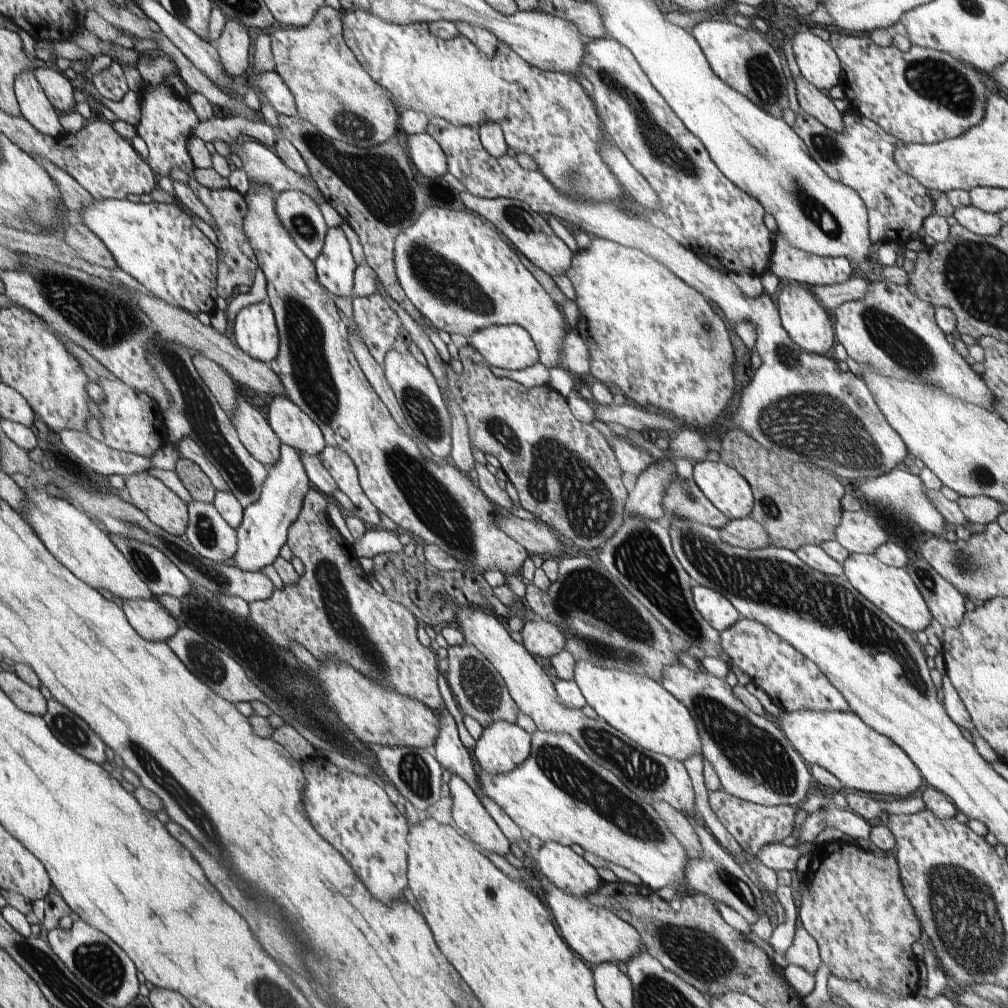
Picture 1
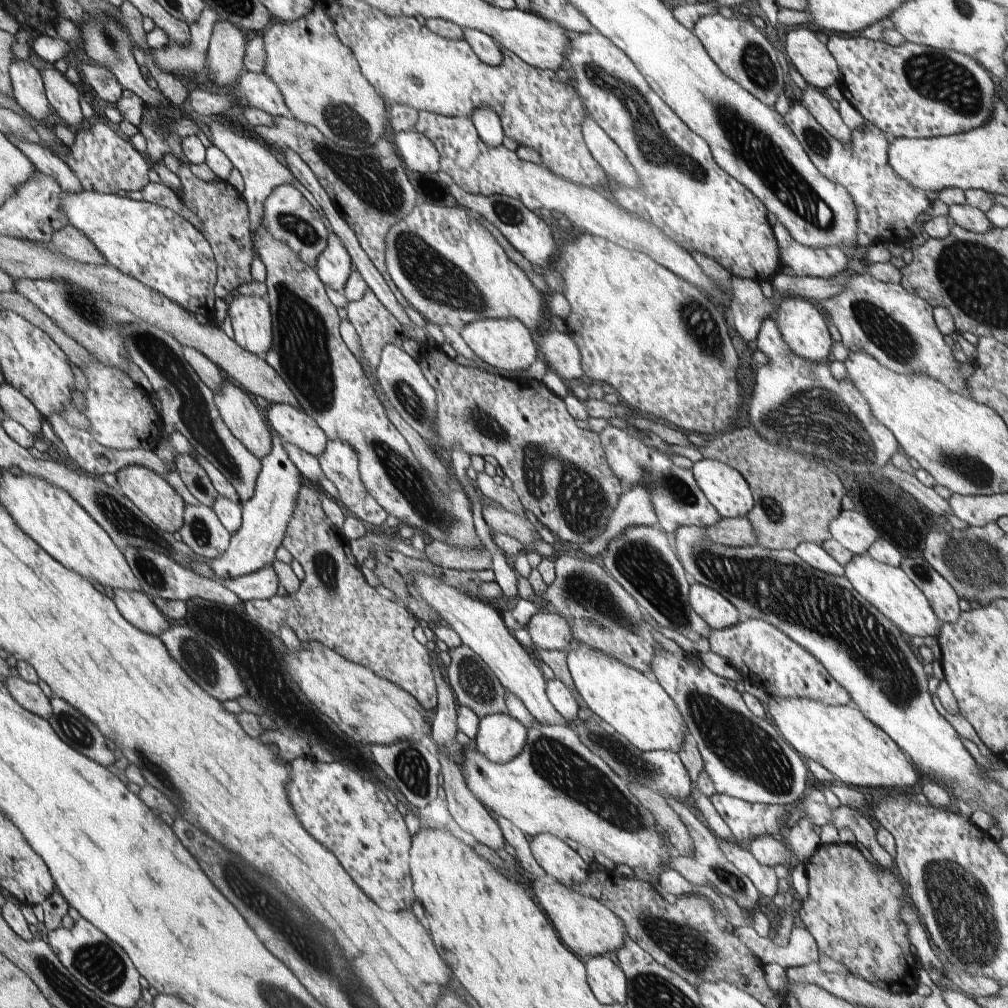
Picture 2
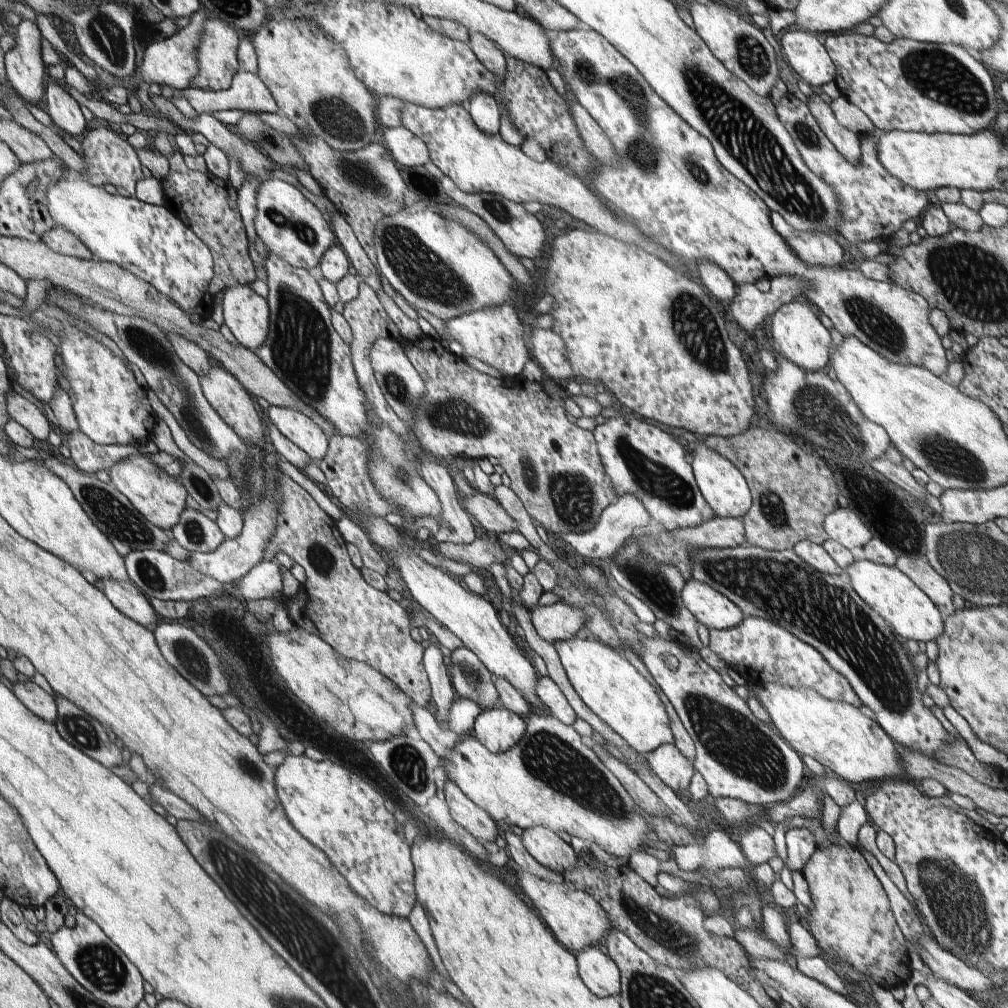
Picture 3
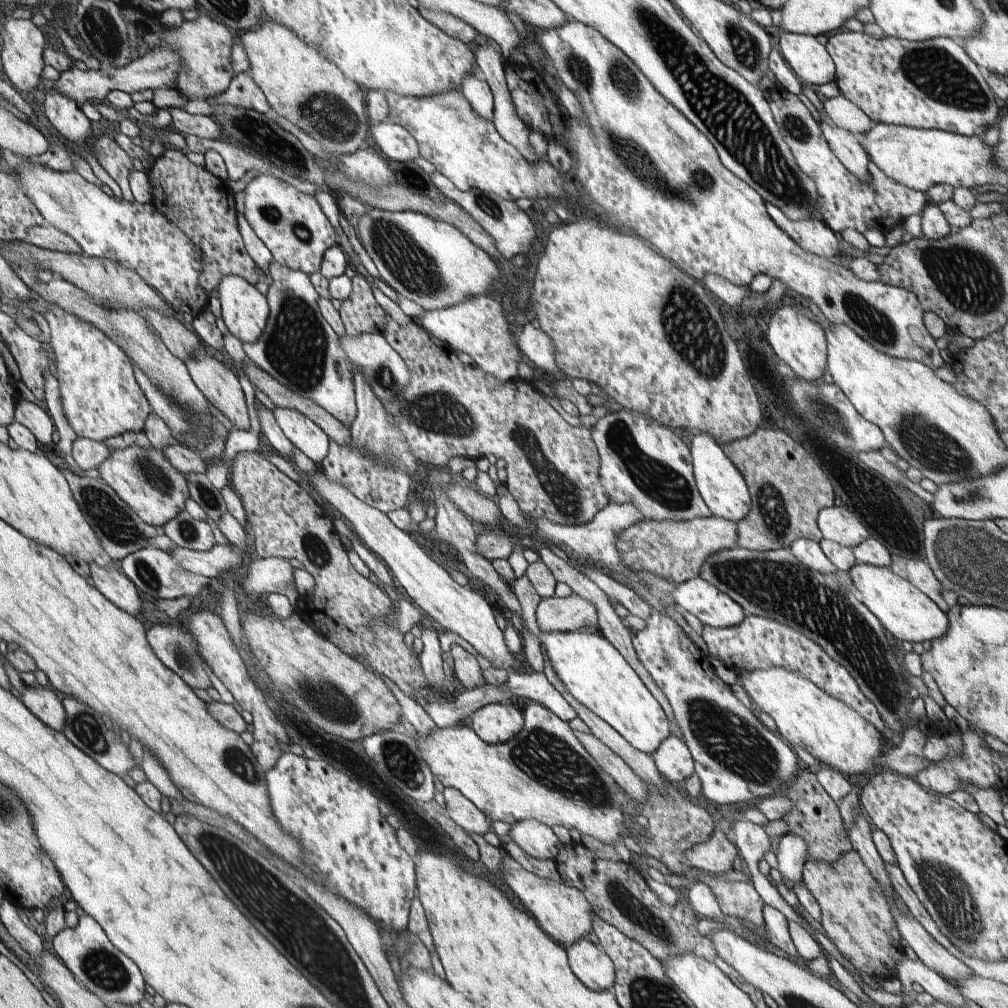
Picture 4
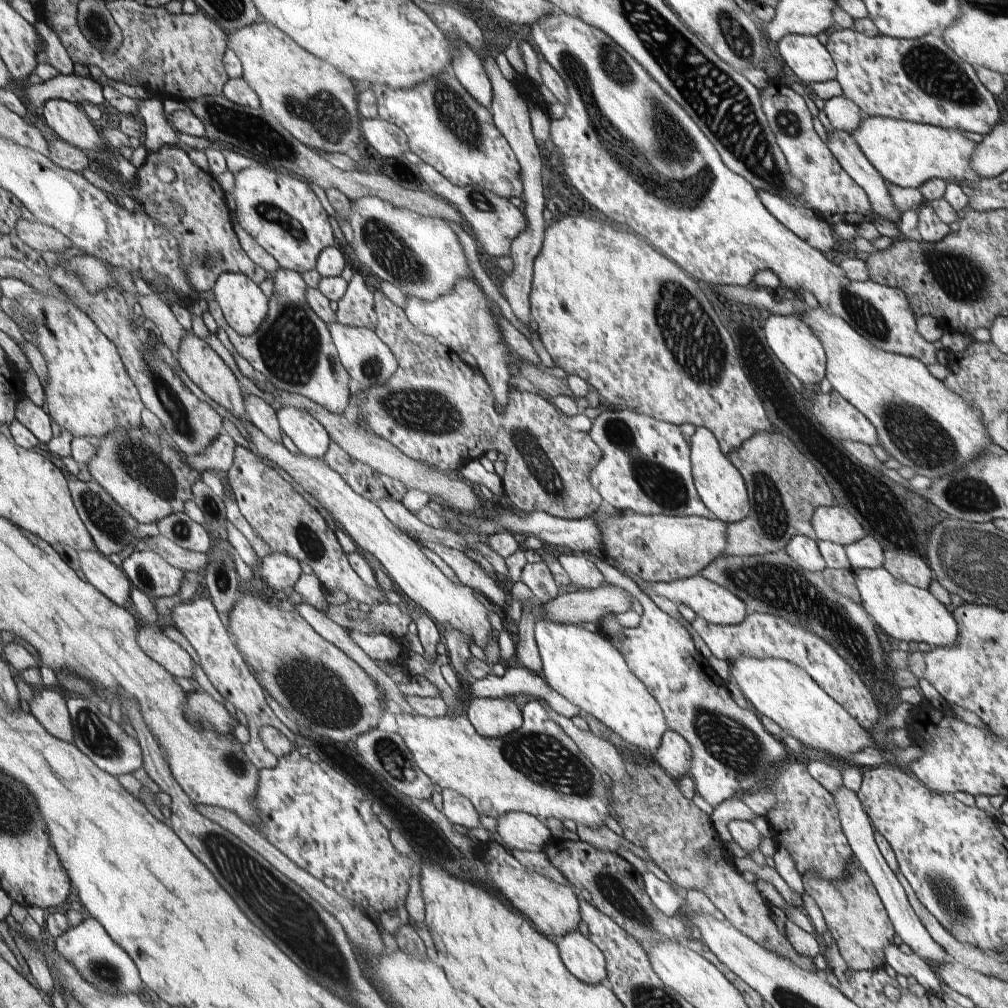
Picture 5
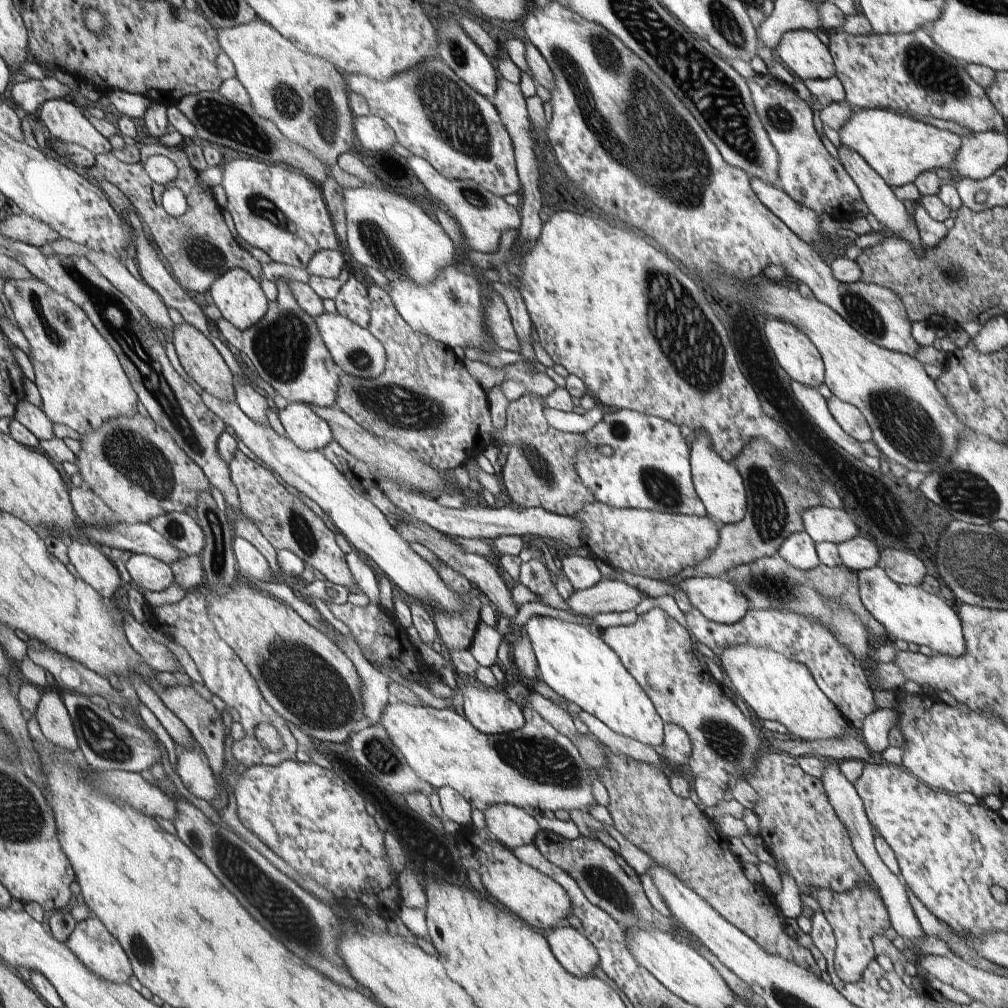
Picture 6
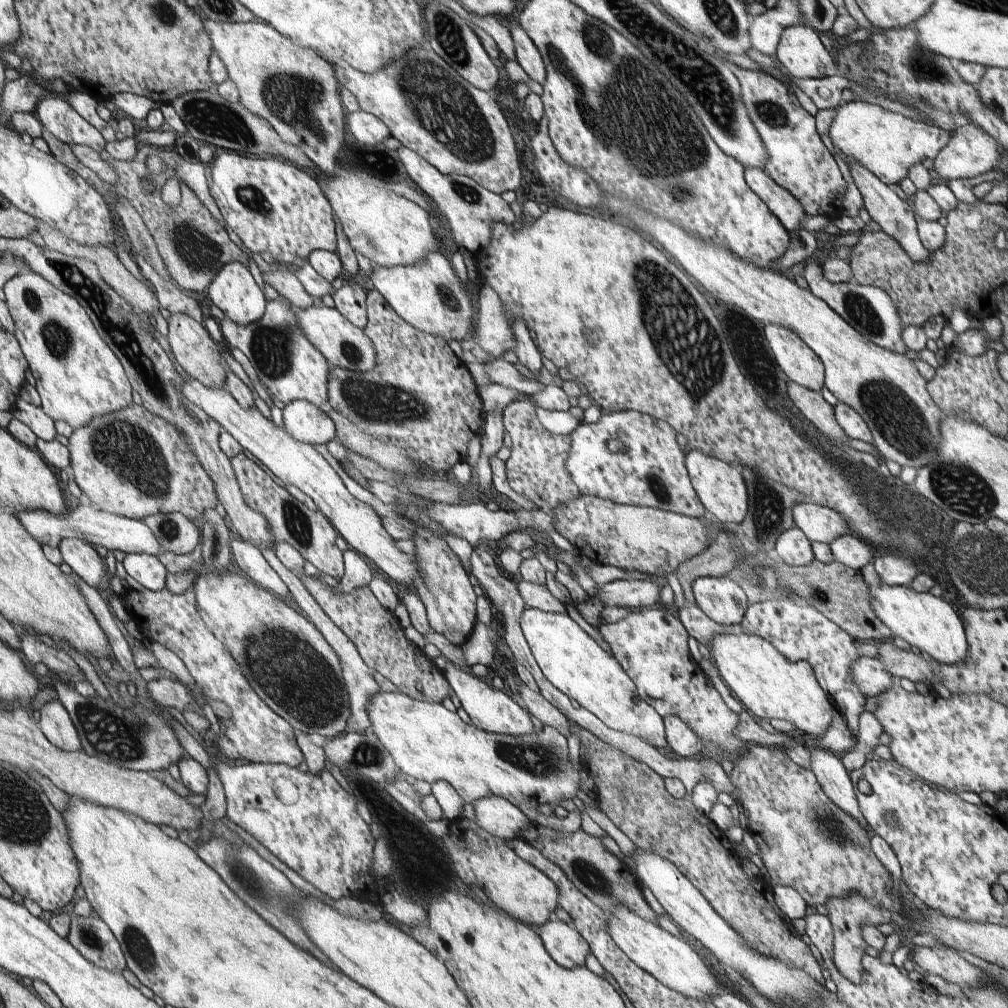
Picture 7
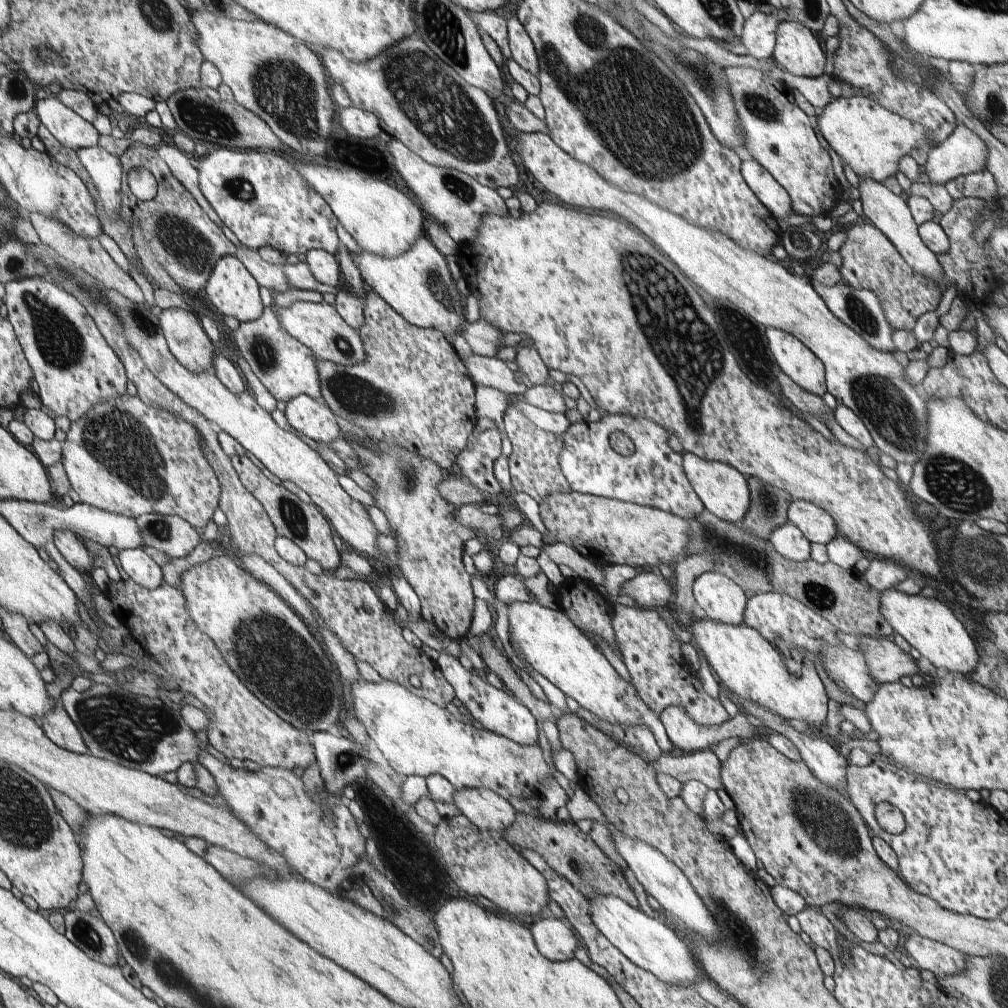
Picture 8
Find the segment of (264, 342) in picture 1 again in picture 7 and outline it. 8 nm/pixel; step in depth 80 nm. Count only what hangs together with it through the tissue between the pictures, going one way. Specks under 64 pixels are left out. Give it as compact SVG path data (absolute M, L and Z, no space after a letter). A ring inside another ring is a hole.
M242 263L225 264L221 272L213 278L213 282L208 289L208 296L213 304L218 306L225 316L237 325L252 324L260 321L265 316L264 308L267 308L266 298L264 298L260 286L256 284L256 280L252 278L250 268Z

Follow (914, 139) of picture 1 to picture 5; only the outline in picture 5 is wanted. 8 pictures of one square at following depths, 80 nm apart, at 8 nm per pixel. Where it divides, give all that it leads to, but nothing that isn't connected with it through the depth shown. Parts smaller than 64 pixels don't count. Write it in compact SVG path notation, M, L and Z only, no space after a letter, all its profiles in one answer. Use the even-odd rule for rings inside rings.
M842 29L828 37L825 47L836 65L835 79L843 95L855 102L864 116L912 121L943 129L956 128L962 132L972 130L983 136L1000 122L1000 110L994 95L980 82L976 68L948 47L939 33L917 39L899 39L880 34L869 37L856 29Z

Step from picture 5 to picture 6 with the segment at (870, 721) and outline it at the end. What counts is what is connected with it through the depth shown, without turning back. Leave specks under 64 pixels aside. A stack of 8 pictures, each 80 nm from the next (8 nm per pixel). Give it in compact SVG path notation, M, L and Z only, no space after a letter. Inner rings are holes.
M698 609L685 614L688 626L697 640L712 649L718 658L730 645L750 645L775 650L790 660L802 663L815 678L818 688L838 707L844 718L860 732L863 720L878 707L874 701L874 688L863 666L834 636L834 633L802 615L778 609L749 609L736 625L712 622Z

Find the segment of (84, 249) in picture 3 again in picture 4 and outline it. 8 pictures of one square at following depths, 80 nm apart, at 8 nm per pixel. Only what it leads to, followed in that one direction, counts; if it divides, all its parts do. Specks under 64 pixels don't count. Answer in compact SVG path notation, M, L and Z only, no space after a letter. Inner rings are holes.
M52 225L32 226L28 230L26 242L32 244L32 246L36 246L36 248L42 248L42 250L83 254L82 248L78 246L76 240L73 240L70 236Z

